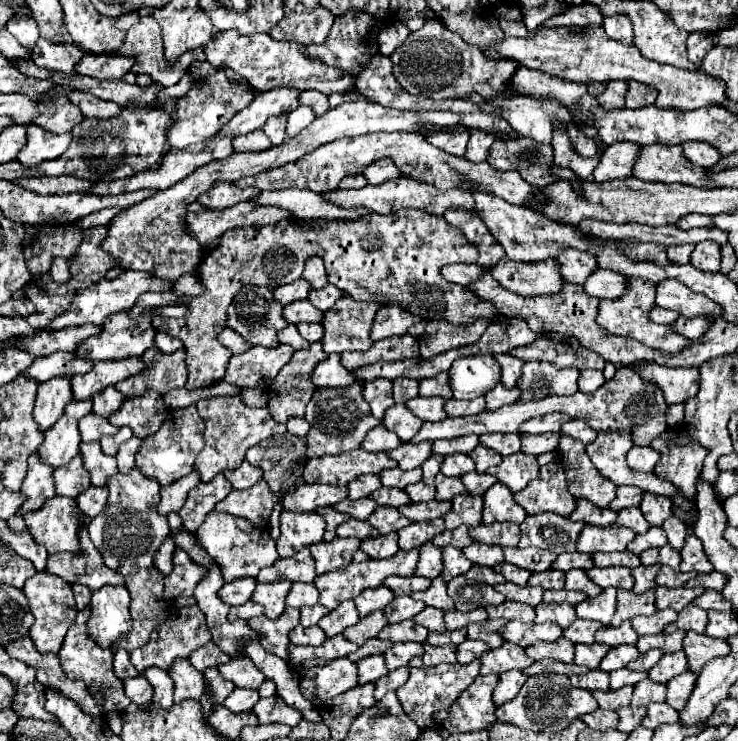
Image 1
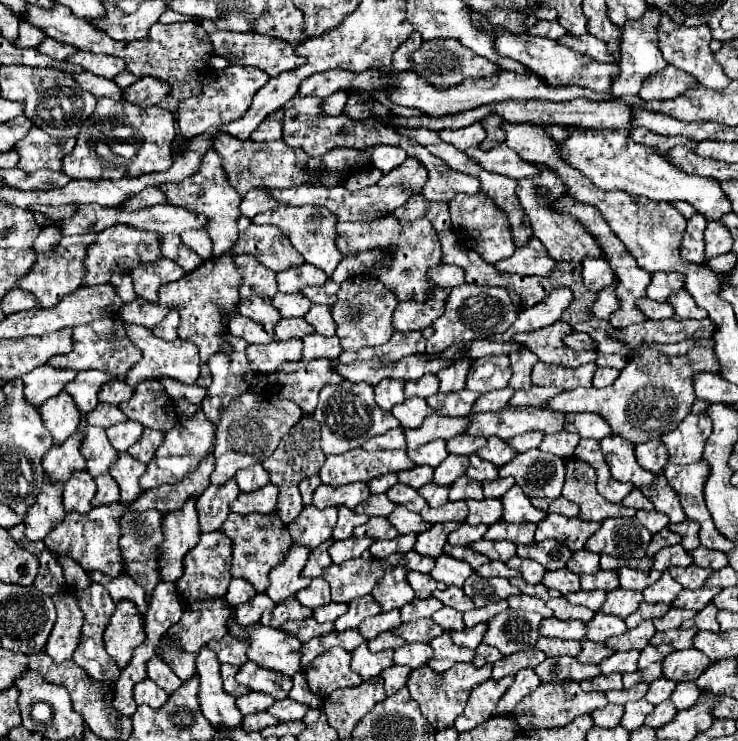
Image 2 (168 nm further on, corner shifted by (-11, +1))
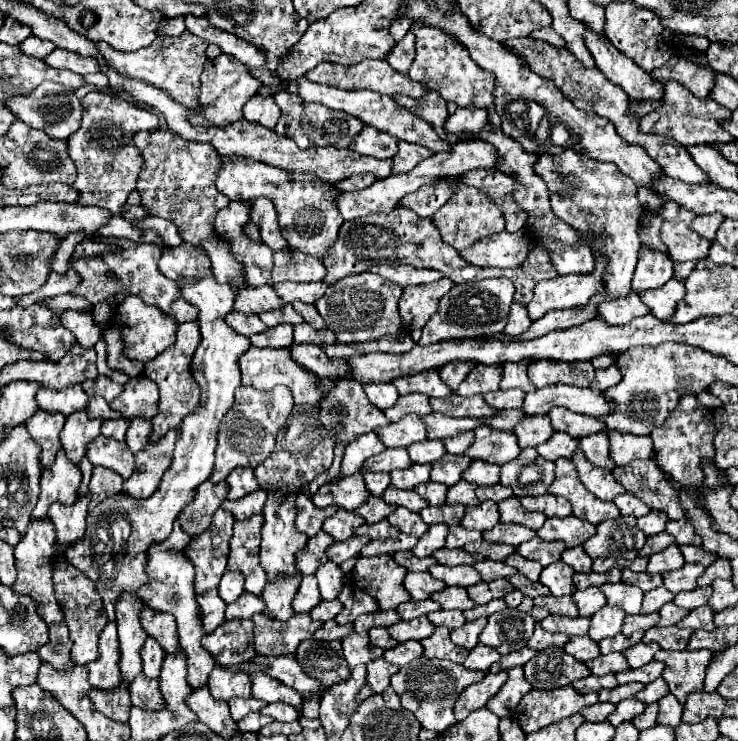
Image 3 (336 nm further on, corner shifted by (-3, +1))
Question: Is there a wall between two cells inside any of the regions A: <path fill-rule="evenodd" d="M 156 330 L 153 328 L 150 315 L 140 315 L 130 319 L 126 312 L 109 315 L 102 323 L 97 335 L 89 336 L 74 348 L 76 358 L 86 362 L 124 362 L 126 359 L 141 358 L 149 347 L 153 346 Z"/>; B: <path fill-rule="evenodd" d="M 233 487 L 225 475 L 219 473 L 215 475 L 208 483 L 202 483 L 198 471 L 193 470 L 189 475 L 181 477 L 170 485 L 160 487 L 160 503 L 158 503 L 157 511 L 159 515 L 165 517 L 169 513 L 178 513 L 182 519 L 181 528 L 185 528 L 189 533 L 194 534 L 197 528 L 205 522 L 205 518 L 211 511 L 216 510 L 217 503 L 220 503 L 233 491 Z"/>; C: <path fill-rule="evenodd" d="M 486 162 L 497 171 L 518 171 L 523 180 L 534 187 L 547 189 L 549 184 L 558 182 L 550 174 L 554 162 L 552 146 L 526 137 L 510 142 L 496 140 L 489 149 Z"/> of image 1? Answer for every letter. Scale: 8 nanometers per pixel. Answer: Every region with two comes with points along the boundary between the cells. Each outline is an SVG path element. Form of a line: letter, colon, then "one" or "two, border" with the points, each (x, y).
A: one
B: two, border (201, 483), (197, 484), (187, 494), (185, 502), (178, 512)
C: one

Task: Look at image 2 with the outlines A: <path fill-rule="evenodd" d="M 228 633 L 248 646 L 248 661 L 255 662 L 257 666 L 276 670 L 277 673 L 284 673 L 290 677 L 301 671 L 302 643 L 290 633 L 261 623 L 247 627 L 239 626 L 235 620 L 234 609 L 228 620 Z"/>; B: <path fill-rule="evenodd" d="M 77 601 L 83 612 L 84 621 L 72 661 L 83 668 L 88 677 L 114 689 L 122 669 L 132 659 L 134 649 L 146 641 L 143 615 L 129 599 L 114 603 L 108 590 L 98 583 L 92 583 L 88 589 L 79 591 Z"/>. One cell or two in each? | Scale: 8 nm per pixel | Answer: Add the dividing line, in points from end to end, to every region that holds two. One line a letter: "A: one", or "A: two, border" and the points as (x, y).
A: one
B: two, border (116, 603), (104, 628), (102, 639), (105, 651), (121, 669)

